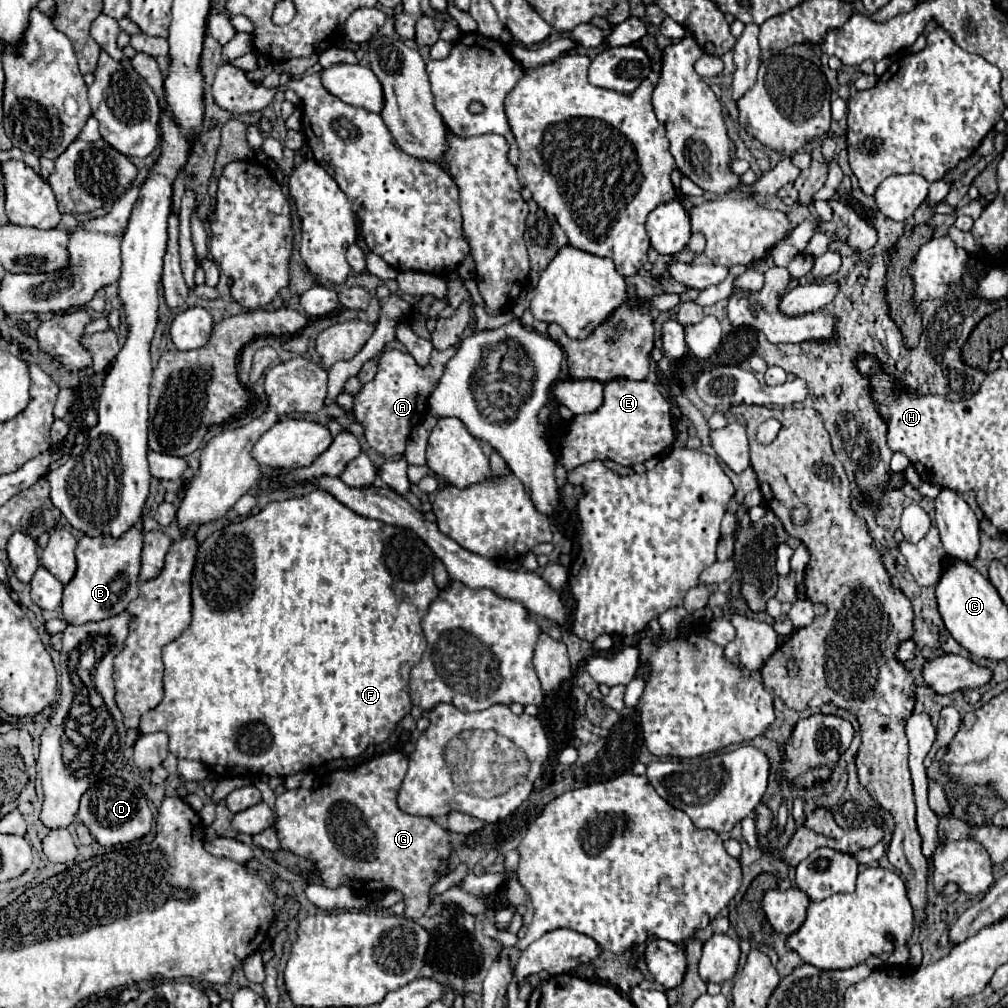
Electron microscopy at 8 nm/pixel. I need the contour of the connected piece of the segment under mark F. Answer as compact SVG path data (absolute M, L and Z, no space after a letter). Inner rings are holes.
M311 491L297 499L269 503L261 513L215 531L201 543L193 569L193 621L177 639L163 647L163 699L141 717L139 731L165 731L169 735L169 751L175 757L201 761L221 777L257 773L289 777L313 771L339 757L359 757L369 745L385 743L411 711L409 673L425 651L421 617L439 593L433 583L433 559L433 551L411 529L391 527L387 523L361 517L327 491Z

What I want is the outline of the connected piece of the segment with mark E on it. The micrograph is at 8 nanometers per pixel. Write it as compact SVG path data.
M613 379L605 383L603 405L589 415L575 415L573 421L569 421L565 433L553 439L551 451L559 457L559 463L569 475L575 467L595 459L611 459L625 467L633 467L665 453L673 441L675 429L669 403L657 391L657 387L651 381Z

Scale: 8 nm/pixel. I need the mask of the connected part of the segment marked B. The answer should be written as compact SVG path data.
M131 527L121 539L111 537L81 537L77 543L77 573L65 585L63 591L63 619L69 625L85 625L113 617L127 609L127 605L139 595L139 571L141 571L141 527Z

